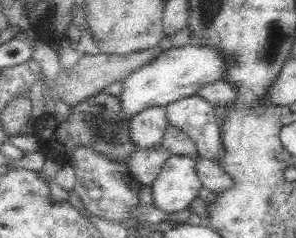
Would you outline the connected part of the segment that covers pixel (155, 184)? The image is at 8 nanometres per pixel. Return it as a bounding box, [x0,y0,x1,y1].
[152,155,201,213]

